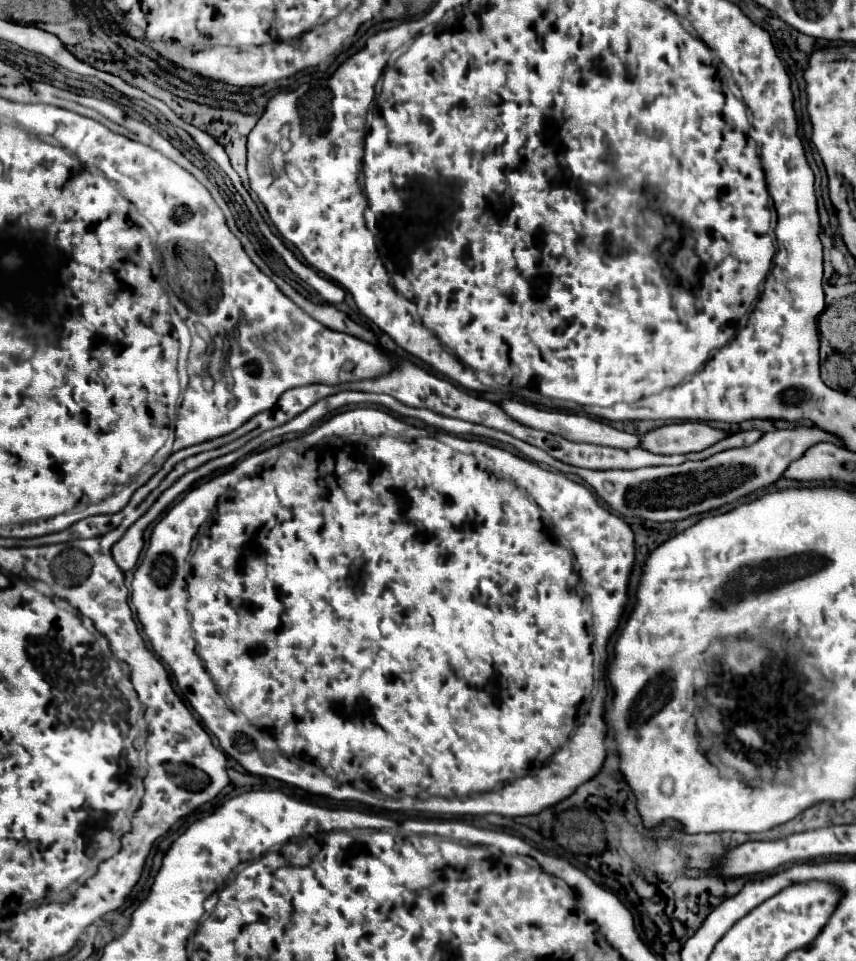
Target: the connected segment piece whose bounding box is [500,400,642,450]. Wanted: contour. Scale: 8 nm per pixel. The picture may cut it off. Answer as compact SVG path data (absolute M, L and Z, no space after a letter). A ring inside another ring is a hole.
M504 400L500 404L506 414L510 414L514 420L518 420L524 426L532 426L536 430L544 430L550 434L558 434L562 438L568 438L572 442L590 442L590 444L598 444L598 446L612 446L612 448L620 448L620 450L632 450L632 448L640 448L642 440L636 434L628 434L628 432L620 432L616 428L612 428L610 424L604 424L600 420L588 418L586 414L576 414L576 412L560 412L560 410L542 410L524 402L516 402L516 400Z

